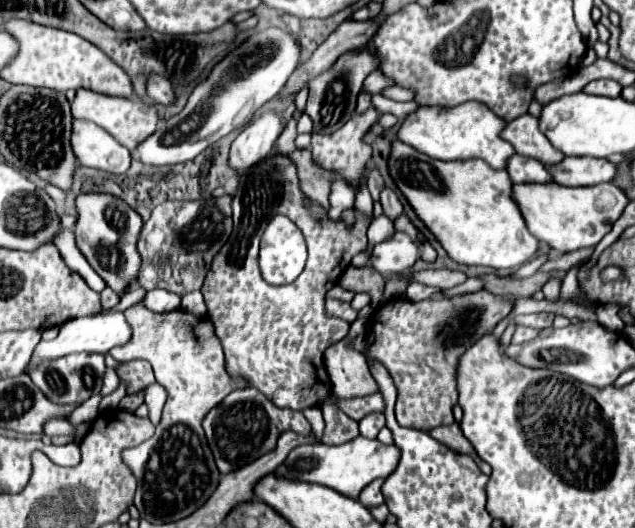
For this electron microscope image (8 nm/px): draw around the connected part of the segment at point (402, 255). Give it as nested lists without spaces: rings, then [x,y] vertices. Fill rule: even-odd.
[[[395,231],[395,235],[373,247],[373,257],[369,265],[381,275],[405,273],[419,259],[419,247],[409,235]]]

